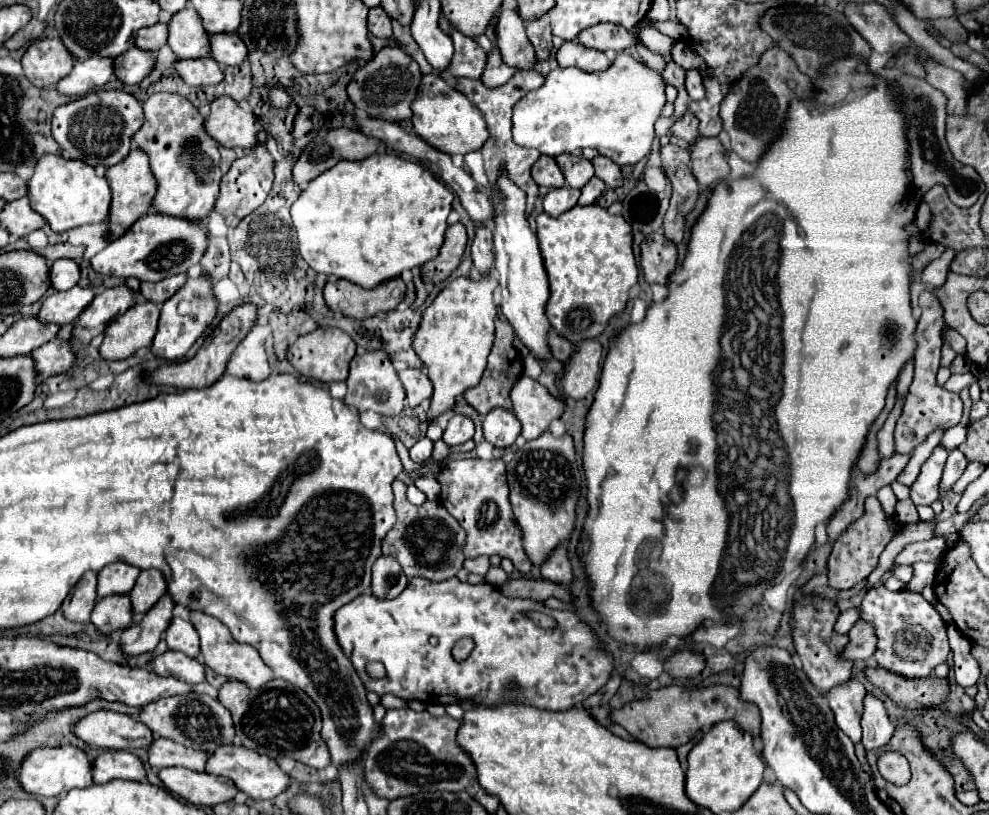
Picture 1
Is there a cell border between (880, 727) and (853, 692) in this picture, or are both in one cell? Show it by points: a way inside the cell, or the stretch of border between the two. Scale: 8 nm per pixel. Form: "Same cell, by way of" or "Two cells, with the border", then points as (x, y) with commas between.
Two cells, with the border (861, 743), (863, 733), (861, 722), (864, 712), (864, 699), (868, 693)

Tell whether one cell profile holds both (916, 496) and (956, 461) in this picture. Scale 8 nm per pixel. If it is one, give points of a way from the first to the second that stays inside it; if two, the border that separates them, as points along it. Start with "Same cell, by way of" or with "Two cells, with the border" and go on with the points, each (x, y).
Two cells, with the border (940, 499), (939, 485), (941, 483), (944, 466), (947, 461), (949, 453)

